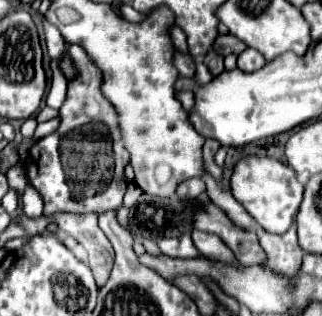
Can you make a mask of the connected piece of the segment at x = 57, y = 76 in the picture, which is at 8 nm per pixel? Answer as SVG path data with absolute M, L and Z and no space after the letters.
M54 59L51 61L51 68L53 71L50 82L50 91L46 97L47 106L59 109L66 99L67 94L67 79L59 69L59 61Z

